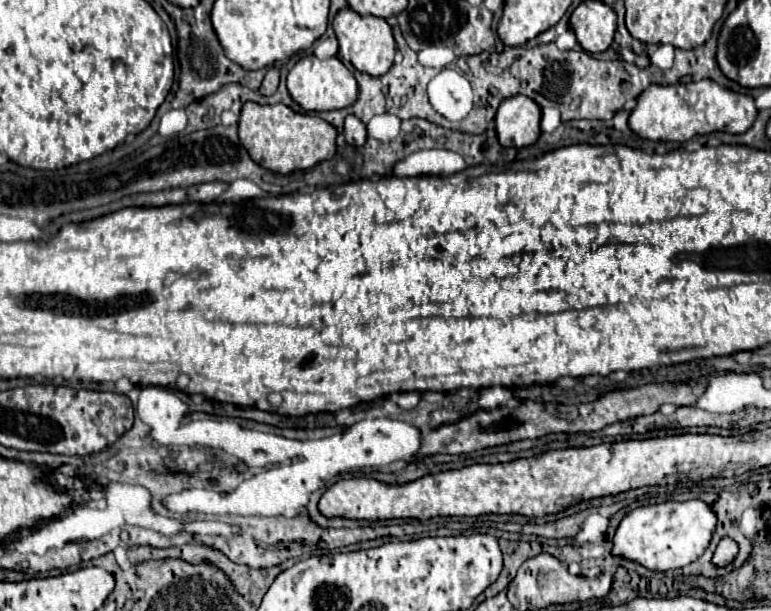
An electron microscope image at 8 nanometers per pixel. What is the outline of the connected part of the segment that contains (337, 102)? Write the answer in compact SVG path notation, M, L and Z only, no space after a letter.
M304 56L294 64L286 78L288 92L296 104L300 104L306 112L322 112L322 110L342 110L356 102L358 98L358 84L352 72L338 60L318 60L316 56Z

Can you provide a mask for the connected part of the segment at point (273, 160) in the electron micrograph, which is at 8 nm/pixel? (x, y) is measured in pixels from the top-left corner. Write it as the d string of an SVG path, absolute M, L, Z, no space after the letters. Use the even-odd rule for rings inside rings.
M246 102L240 114L240 142L248 150L250 158L258 166L274 174L292 174L296 170L306 170L322 160L330 160L336 152L336 128L312 114L298 114L286 104L254 104Z

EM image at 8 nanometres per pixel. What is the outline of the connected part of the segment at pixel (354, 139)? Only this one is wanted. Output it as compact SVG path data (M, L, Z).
M346 116L344 136L346 136L348 144L352 144L352 146L364 146L366 140L368 140L366 124L360 118L356 118L356 116Z

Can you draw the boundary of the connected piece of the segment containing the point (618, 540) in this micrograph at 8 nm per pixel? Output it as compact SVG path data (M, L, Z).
M688 500L688 502L662 502L654 506L642 506L632 510L620 522L614 534L616 556L630 558L648 570L672 570L682 568L704 554L708 548L712 534L716 530L716 512L704 500Z

